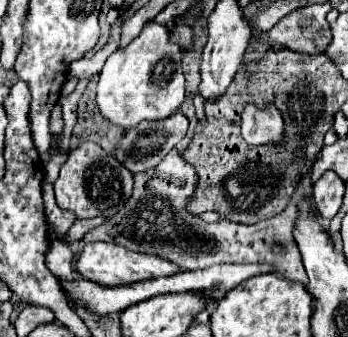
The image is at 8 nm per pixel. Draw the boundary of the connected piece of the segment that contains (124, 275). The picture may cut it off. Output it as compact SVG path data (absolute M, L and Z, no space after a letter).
M93 242L83 248L75 262L75 272L81 274L87 280L93 280L103 286L117 286L117 284L131 284L131 282L141 282L147 278L159 278L159 276L171 276L177 274L181 268L165 258L159 256L147 256L147 254L137 254L129 252L127 248L115 244L115 242Z

